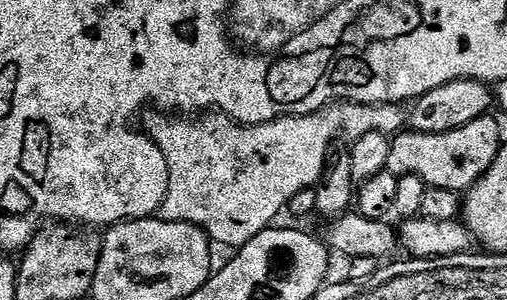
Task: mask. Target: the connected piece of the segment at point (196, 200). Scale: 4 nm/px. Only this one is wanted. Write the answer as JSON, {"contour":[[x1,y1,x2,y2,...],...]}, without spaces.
{"contour":[[333,101,317,113,307,113,301,117,277,117,275,121,261,125,241,125,219,111,208,111,195,119,165,115,160,111,149,113,152,114,142,124,143,132,163,151,168,164,168,190,166,199,160,204,160,220,197,225,217,246,232,245,233,250,241,249,250,243,250,239,254,239,254,235,269,228,275,222,272,220,287,210,297,193,315,186,324,174,325,160,333,148,332,141,344,136,349,137,349,142,355,143,362,139,362,135,370,135,370,131,395,135,408,124,408,113,400,103,354,105,351,101]]}

